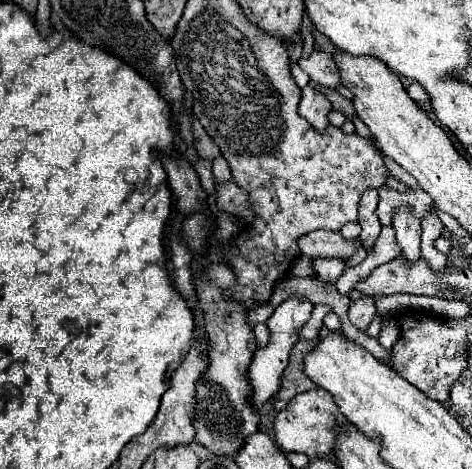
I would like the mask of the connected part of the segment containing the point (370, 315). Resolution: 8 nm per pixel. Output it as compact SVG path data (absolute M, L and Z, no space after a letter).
M364 296L360 300L352 300L350 302L350 310L348 310L348 318L350 322L358 328L358 330L366 330L368 324L378 316L374 300Z

